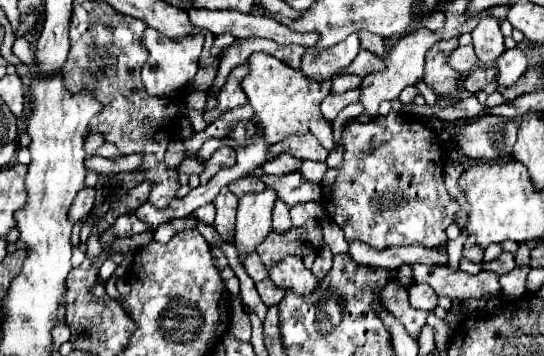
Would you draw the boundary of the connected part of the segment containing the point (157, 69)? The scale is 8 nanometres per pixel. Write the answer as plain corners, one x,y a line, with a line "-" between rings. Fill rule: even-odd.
148,27
142,37
142,43
148,49
148,61
142,67
142,83
146,87
146,93
156,97
178,95
198,71
198,57
202,53
202,43
204,43
202,33
194,37
182,37
182,41
170,41
154,28

